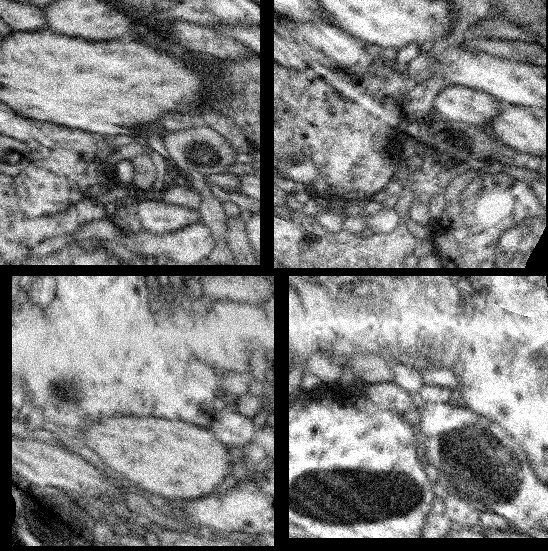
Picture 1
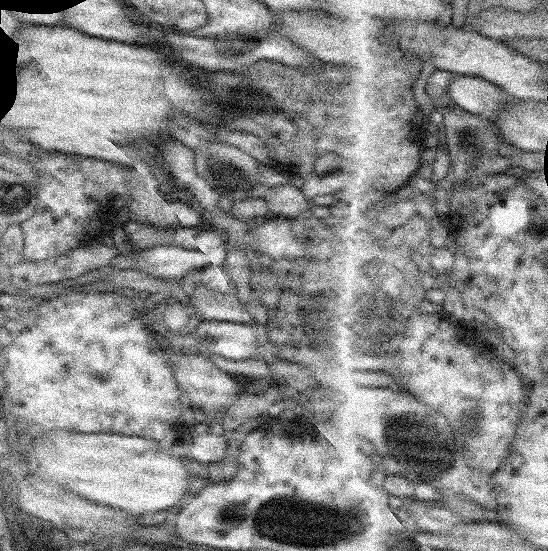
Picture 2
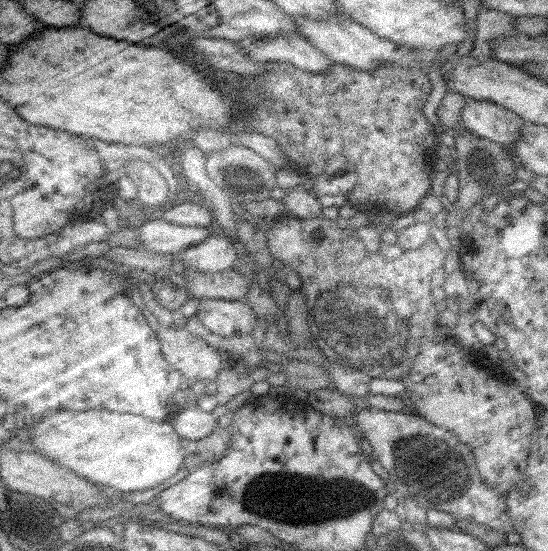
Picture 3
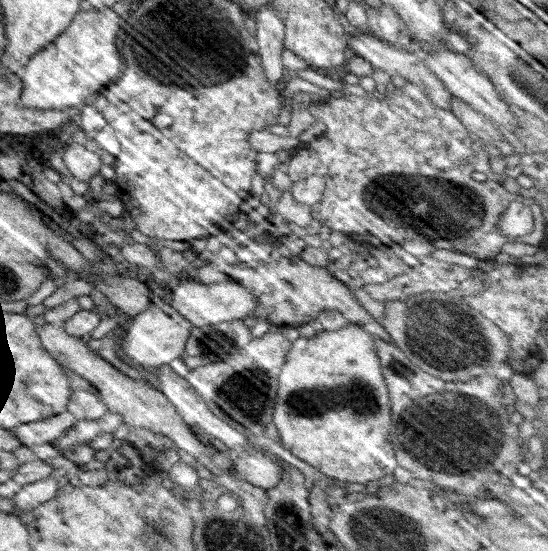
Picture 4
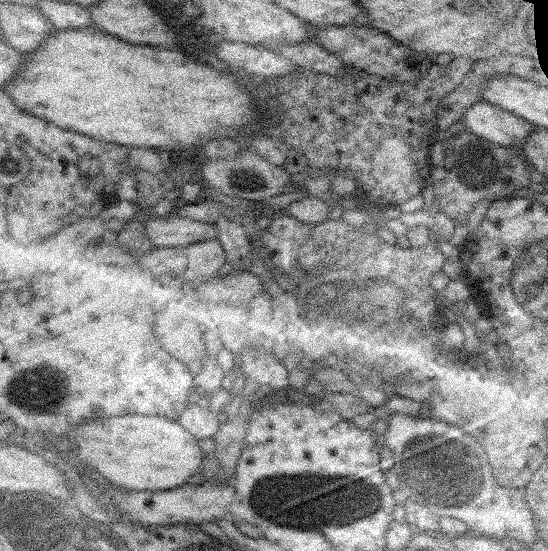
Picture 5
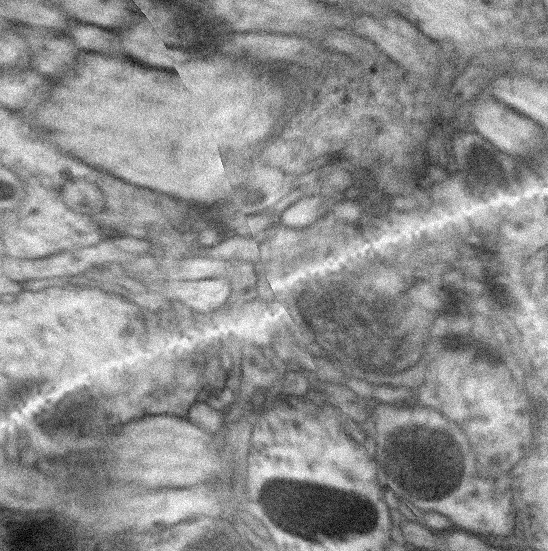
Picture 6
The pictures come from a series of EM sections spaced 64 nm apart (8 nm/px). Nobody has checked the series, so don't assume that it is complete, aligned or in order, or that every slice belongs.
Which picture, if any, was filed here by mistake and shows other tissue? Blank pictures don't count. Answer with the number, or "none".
4

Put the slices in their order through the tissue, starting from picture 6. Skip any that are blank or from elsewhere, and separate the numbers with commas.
6, 5, 1, 3, 2

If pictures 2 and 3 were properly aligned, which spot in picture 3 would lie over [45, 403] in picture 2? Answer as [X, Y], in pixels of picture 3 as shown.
[35, 380]

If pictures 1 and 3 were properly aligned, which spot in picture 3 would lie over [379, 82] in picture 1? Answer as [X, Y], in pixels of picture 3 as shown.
[412, 87]

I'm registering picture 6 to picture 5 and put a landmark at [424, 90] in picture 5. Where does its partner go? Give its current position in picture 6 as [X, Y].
[429, 75]

